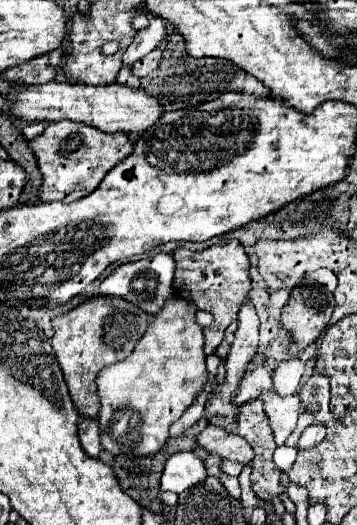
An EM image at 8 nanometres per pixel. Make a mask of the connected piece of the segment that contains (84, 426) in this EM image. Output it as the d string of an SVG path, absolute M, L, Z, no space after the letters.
M83 418L79 422L79 440L81 440L81 446L83 450L97 458L99 452L101 452L101 444L99 444L99 428L97 428L97 420L93 418Z

